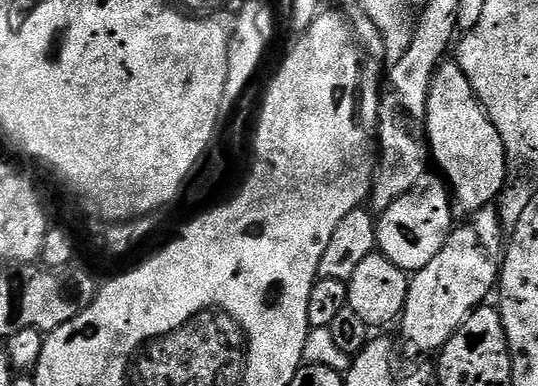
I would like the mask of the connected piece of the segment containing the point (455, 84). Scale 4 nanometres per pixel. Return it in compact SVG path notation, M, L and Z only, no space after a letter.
M455 61L442 62L434 73L427 109L425 133L429 153L435 167L437 163L442 171L440 174L451 192L452 206L465 217L490 206L507 181L505 146L499 129L495 129L485 106L477 100L471 81L467 81L463 69Z

